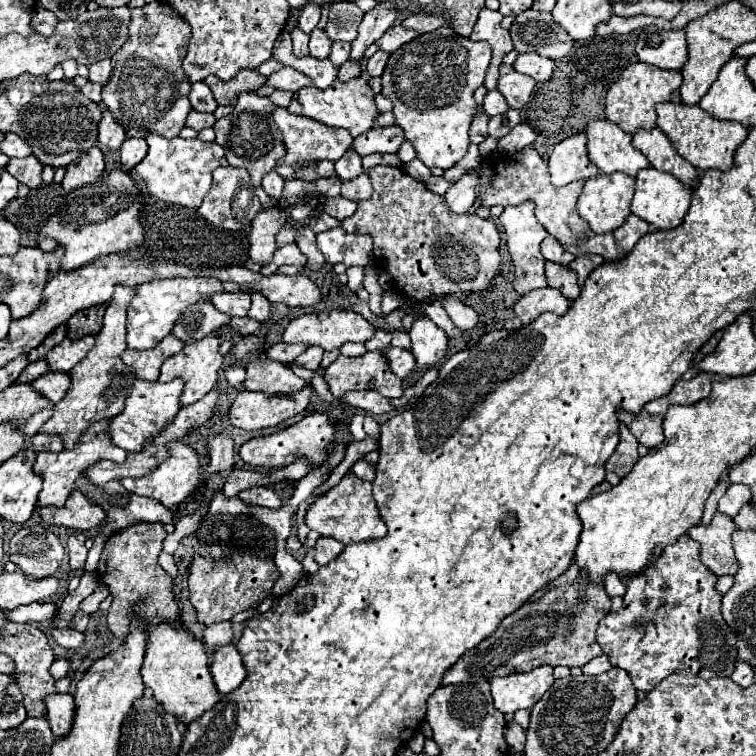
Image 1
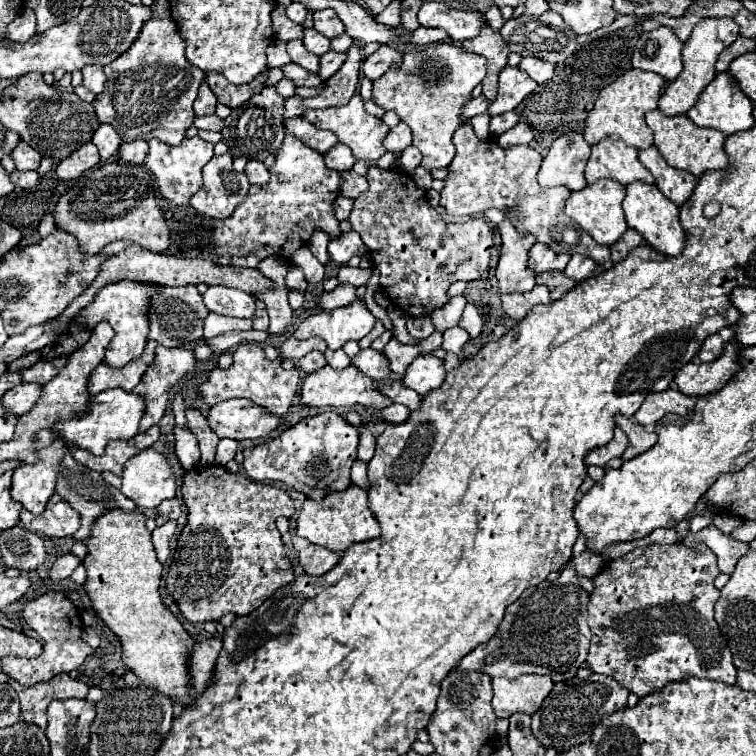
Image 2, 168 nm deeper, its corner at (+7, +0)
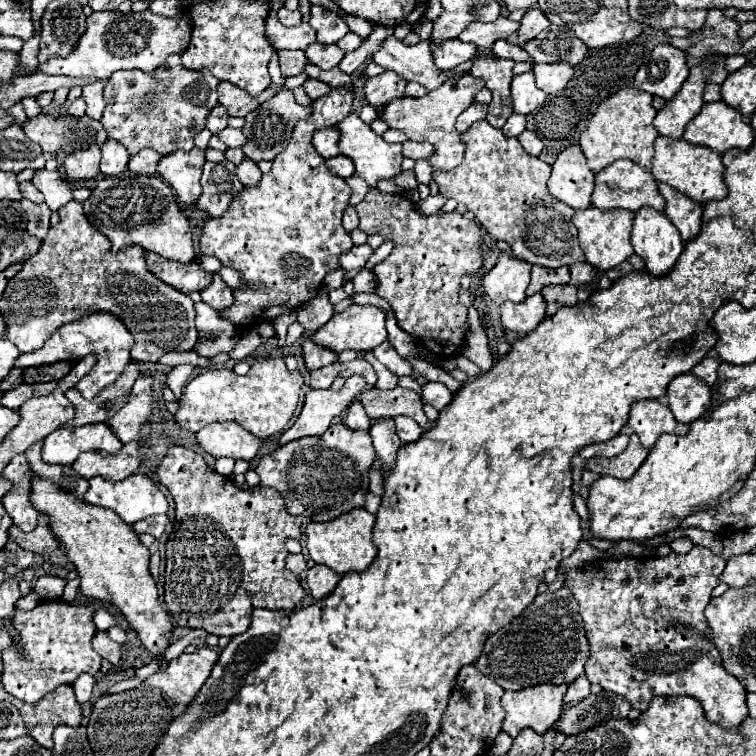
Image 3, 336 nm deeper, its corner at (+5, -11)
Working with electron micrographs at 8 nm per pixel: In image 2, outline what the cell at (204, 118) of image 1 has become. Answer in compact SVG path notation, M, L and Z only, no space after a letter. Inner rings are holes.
M198 116L194 118L194 126L200 128L200 130L214 130L214 132L220 132L224 128L224 120L220 120L218 116Z

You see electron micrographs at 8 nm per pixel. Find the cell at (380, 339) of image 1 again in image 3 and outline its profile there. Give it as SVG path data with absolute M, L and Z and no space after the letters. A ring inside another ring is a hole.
M388 341L380 343L380 345L374 349L374 355L376 355L376 359L378 359L380 363L384 363L384 365L386 365L392 373L396 373L398 377L400 377L400 375L414 375L410 363L408 363L406 359L402 359Z

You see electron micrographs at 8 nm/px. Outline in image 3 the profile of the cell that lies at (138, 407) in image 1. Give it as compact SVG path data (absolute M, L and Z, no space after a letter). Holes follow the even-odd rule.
M88 423L80 427L60 427L44 439L42 459L46 463L72 465L84 451L100 449L116 453L122 449L122 441L116 437L108 423Z

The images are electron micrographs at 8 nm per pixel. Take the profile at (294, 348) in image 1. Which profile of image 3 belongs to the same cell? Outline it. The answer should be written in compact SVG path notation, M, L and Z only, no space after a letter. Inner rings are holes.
M306 339L302 343L302 359L304 359L306 369L312 371L312 369L326 367L330 363L336 363L338 361L338 355L334 351L328 351L324 347L318 347L316 343L312 343L310 339Z

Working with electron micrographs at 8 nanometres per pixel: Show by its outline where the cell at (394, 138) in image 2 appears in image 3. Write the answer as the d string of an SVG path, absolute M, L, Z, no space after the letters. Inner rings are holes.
M404 141L404 157L410 159L426 159L428 155L432 155L432 145L430 143L418 143L418 141Z

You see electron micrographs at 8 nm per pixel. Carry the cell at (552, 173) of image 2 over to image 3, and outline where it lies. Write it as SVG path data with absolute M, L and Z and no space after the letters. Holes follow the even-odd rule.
M578 145L566 147L552 165L552 175L548 179L550 195L572 209L586 209L592 203L592 189L594 173L582 149Z

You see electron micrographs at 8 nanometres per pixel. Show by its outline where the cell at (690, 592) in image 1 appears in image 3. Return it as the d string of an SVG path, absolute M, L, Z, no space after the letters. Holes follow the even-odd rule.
M692 547L690 553L670 553L666 557L624 557L618 561L604 561L588 569L576 567L566 571L566 587L580 605L580 615L586 623L586 637L590 643L590 657L586 661L586 675L590 683L602 685L606 691L622 695L634 709L646 711L650 701L660 695L690 695L696 697L708 719L732 729L748 715L746 691L742 683L722 667L722 657L712 641L704 607L710 601L712 589L720 583L718 575L726 561L706 547Z

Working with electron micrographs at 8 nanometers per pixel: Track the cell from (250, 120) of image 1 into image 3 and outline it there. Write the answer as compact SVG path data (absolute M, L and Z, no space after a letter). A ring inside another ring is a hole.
M280 89L270 101L266 101L264 105L256 107L256 111L250 111L246 115L246 125L242 127L242 133L246 135L246 143L242 145L244 155L256 163L262 159L274 159L286 147L296 121L308 117L310 111L310 107L302 107L296 103L294 93L290 89Z

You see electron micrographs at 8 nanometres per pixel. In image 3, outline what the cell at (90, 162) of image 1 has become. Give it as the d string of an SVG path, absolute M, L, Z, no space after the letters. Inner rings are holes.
M92 145L90 149L76 151L64 159L64 175L68 183L84 181L84 179L94 179L100 169L100 147Z

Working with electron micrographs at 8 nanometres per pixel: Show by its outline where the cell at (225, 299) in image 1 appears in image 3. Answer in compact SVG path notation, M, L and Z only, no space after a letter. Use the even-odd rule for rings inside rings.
M216 273L212 285L204 289L202 301L220 313L220 311L226 311L234 303L234 293L232 293L232 289Z

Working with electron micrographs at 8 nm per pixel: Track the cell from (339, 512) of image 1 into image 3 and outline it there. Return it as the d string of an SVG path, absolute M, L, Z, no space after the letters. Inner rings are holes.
M352 509L326 523L312 521L306 525L308 555L312 557L314 563L328 565L340 575L344 575L346 571L362 571L378 555L378 547L372 543L372 527L374 527L374 515L368 513L366 509Z

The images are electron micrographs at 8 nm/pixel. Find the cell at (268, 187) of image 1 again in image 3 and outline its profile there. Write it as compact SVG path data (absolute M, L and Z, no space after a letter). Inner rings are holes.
M244 159L238 167L236 167L236 173L238 173L238 179L242 181L244 187L256 187L260 177L262 177L262 171L258 169L258 165L250 159Z

